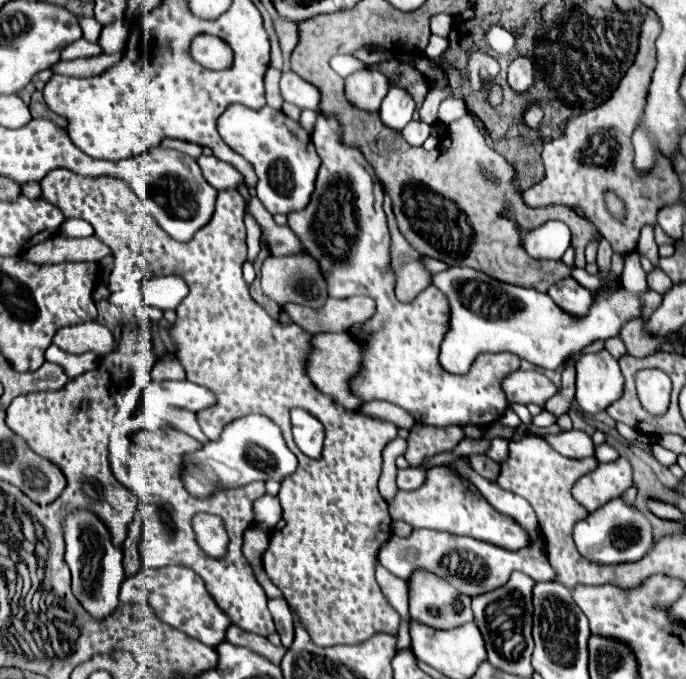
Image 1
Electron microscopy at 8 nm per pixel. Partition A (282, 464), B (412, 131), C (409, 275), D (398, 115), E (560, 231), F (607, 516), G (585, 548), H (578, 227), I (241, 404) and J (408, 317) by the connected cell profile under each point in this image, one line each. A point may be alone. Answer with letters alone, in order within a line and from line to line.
A
B
C
D
E
F G
H
I
J

